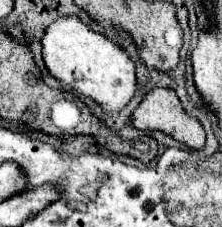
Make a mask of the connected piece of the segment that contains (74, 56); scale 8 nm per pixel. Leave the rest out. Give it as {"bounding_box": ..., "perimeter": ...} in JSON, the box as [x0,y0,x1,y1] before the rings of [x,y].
{"bounding_box":[43,17,135,113],"perimeter":[[[61,17],[49,25],[43,45],[43,61],[51,77],[93,99],[103,111],[119,113],[135,95],[135,65],[111,39],[93,33],[79,17]]]}

